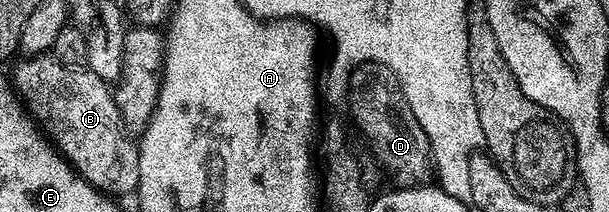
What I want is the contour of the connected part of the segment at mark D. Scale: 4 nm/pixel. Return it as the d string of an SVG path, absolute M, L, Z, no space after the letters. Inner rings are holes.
M360 64L351 70L347 79L346 107L351 107L351 116L359 127L361 135L367 139L375 160L392 176L401 188L417 188L426 185L433 176L431 151L421 126L407 105L405 94L393 74L384 64ZM395 92L395 116L391 114L391 94Z

